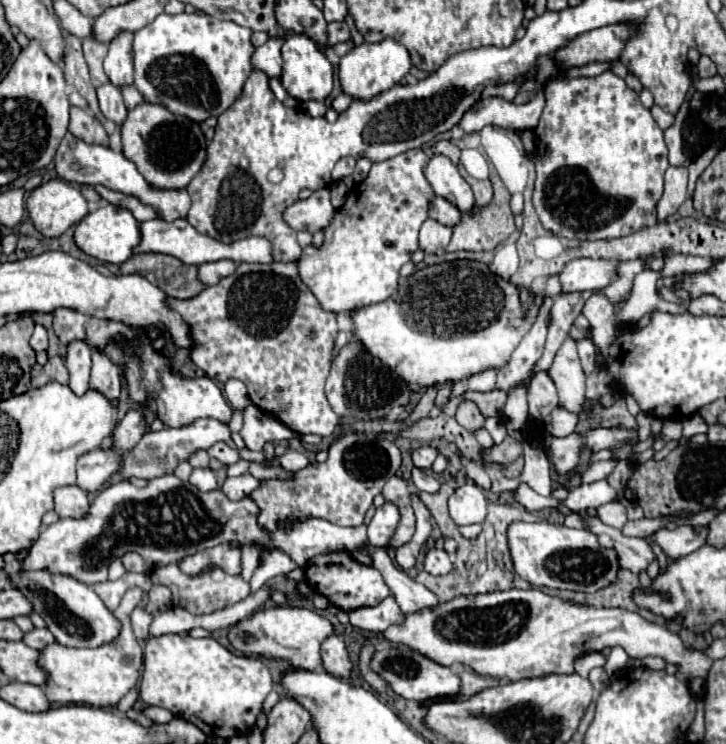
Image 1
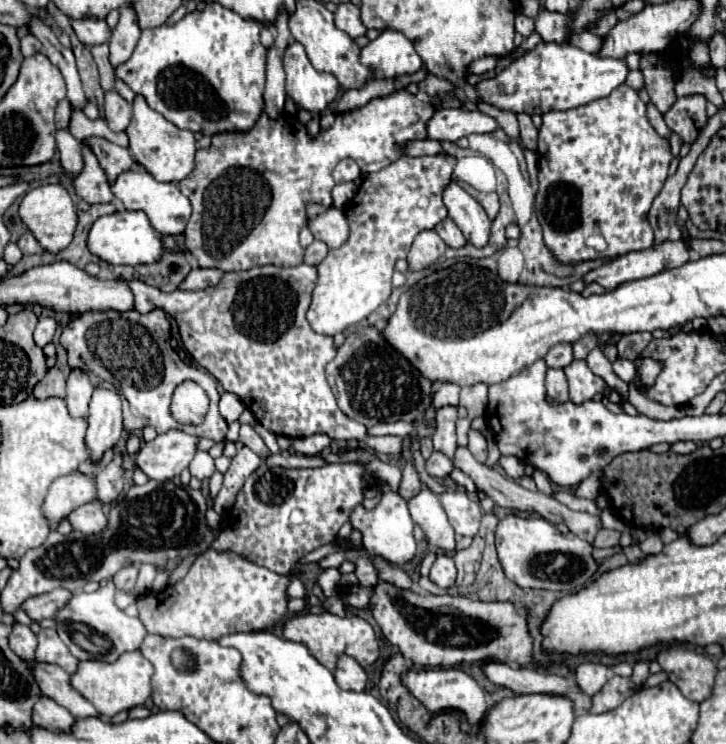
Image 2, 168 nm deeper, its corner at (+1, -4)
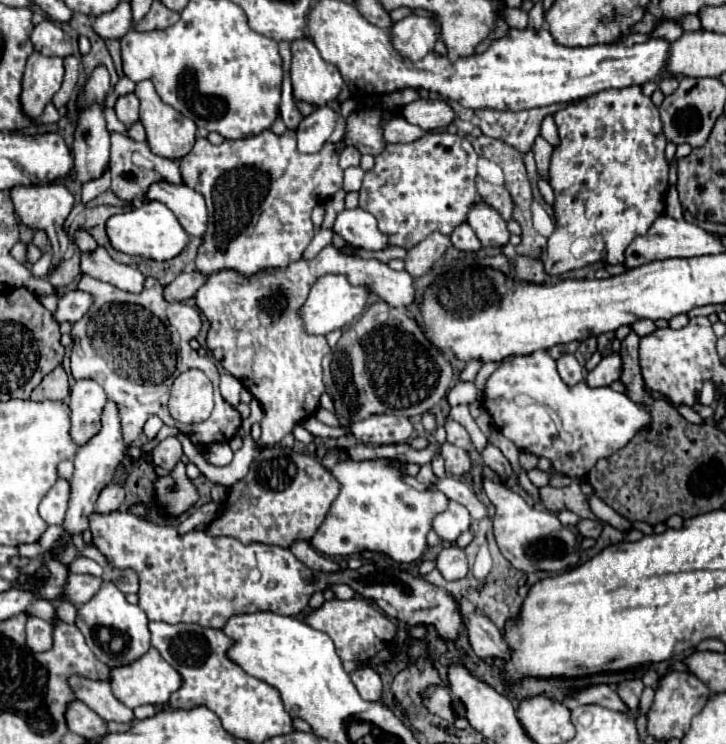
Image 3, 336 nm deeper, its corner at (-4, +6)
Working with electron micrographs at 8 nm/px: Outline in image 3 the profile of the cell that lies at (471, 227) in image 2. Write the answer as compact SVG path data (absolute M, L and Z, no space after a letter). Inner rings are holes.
M476 200L468 212L468 224L476 232L482 246L504 246L510 238L502 216L482 200Z

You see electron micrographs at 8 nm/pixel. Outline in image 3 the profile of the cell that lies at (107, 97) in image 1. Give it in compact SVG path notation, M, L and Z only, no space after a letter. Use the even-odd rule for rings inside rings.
M124 94L124 96L120 96L116 100L114 110L116 110L118 120L124 122L124 124L128 124L128 126L134 124L134 122L138 122L138 98L136 98L136 94Z

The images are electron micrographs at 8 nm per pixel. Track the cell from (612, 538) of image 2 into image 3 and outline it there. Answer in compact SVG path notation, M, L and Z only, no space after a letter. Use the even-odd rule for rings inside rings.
M580 520L578 530L586 538L598 538L602 534L602 524L598 520Z

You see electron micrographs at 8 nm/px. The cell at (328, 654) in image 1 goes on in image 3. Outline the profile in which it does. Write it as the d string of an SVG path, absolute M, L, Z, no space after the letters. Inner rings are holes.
M360 666L350 674L350 678L356 684L356 688L364 700L380 700L382 682L380 682L380 676L376 674L374 668Z

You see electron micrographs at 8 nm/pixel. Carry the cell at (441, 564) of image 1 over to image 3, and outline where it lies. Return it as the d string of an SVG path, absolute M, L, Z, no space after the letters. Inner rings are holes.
M456 544L442 548L442 552L436 558L436 568L446 580L460 580L468 572L468 562L464 556L464 550Z

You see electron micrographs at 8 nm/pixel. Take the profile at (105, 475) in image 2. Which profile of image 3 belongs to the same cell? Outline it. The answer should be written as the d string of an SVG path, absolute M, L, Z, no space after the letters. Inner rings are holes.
M110 482L98 496L96 510L98 512L110 512L118 510L124 504L124 484L122 482Z

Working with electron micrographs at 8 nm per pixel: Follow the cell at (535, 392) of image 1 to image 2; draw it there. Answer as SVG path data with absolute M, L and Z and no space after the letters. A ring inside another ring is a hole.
M547 370L547 394L559 402L569 400L569 384L563 370Z

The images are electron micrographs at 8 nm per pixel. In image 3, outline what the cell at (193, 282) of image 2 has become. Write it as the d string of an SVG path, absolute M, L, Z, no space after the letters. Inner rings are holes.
M194 270L194 272L182 272L170 286L164 288L166 298L170 298L170 302L182 302L186 298L192 298L196 294L196 290L208 280L208 276L204 276L202 272Z

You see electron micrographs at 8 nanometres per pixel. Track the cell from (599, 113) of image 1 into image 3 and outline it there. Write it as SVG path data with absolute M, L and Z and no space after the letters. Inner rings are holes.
M638 86L622 90L604 90L594 96L580 100L578 104L568 104L554 114L560 144L554 146L548 176L554 190L554 218L556 228L548 238L546 248L546 272L556 276L574 268L584 268L594 262L622 264L626 246L650 230L656 218L664 214L664 194L668 188L668 162L664 156L666 136L662 130L662 120L658 108L648 96L642 94ZM580 238L590 242L590 248L578 256L572 252L572 244Z

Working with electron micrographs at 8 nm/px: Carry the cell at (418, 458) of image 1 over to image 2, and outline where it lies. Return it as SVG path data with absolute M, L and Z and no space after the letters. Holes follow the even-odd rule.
M433 452L431 458L427 460L427 472L435 478L447 478L449 472L453 472L453 468L455 468L453 460L441 452Z

